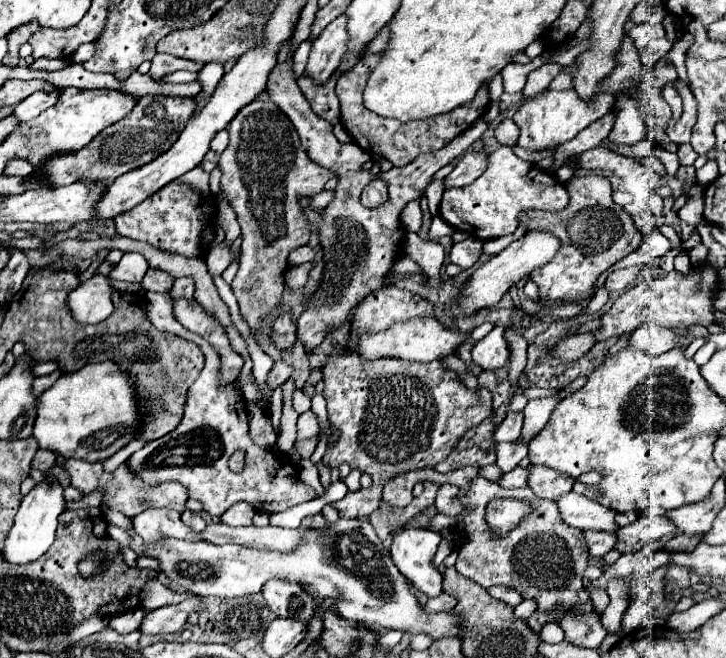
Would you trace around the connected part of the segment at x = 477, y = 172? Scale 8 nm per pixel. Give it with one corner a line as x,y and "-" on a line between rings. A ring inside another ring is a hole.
471,151
471,153
463,155
457,161
455,169
443,179
445,189
465,187
465,185
473,183
477,177
481,177
481,173
485,171
485,157
487,157
487,153
483,153
483,151

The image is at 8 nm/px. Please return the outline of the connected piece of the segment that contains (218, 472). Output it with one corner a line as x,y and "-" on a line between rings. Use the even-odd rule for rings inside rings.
145,293
145,297
147,297
149,321
159,331
167,331
197,343
205,355
205,367
195,379
195,383
189,387
181,425
173,433
157,441
151,441
143,449
133,453
127,461
133,473
137,473
137,477
141,477
145,483
153,485
161,481
179,481
181,485
187,487
189,497
199,499
205,505
205,511
211,515
223,515
231,505
239,501
247,501
249,505
255,507
255,511
277,513
315,499
317,493
313,491
313,487
309,487
299,479
299,465
289,461
287,453
261,449
259,445
253,443
247,427
245,401
241,399
235,387
221,389
221,385
217,385
217,369
219,369
217,353
213,353
213,347
201,335
189,333
173,317
171,297
165,297
161,293
-
235,451
245,453
245,467
241,473
233,473
227,465
229,457

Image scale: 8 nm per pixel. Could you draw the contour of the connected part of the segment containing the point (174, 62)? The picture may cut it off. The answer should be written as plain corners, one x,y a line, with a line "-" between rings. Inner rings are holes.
157,53
151,61
149,75
153,80
158,81
162,75
168,75
179,70
199,72
202,67
203,64
195,61
187,61
187,59
173,57
173,55
166,53

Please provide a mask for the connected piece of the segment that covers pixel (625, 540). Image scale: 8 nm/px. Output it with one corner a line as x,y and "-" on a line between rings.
641,515
635,523
621,527
617,531
617,543
613,549
617,549
621,555
635,553
643,545
647,545
649,541
655,541
655,539
669,535
669,533
673,533
673,527
661,515
653,515
653,517

